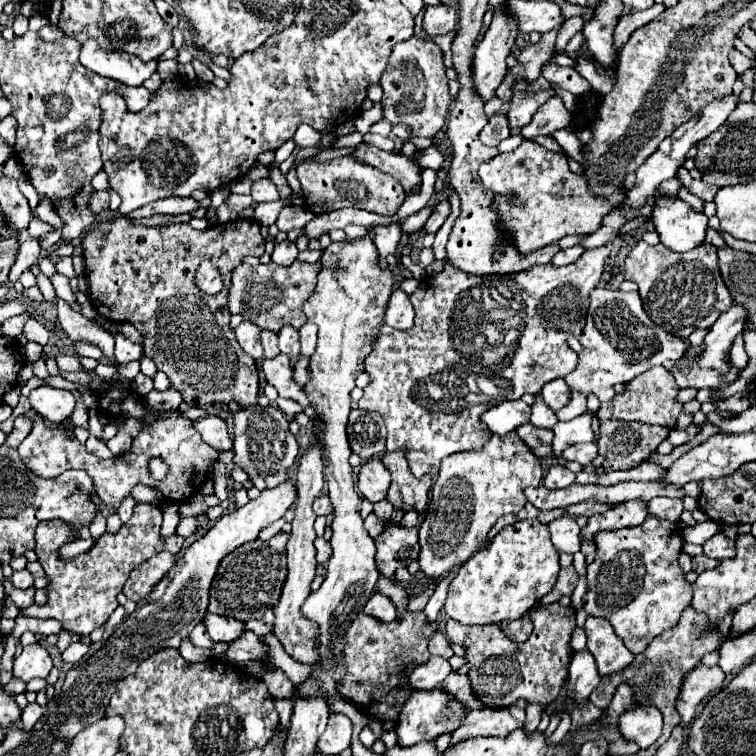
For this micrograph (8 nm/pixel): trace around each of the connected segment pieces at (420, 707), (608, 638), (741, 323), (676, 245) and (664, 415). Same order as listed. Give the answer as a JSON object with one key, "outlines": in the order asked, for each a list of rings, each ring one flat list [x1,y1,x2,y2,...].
{"outlines":[[[435,687,433,691,415,691,401,709,399,715,399,727,395,727,395,733,399,737,401,747,413,747,419,741,435,741,443,733,453,733,467,711,457,703,457,699,449,699,441,687]],[[587,617,585,633,587,651,591,651,597,659,597,669,601,671,601,677,625,669,635,659,635,655,625,649,623,641,615,635,611,623,607,623,605,619]],[[741,305,729,307,729,311,725,311,725,315,721,315,721,319,717,319,717,323,713,323,713,327,709,329,709,335,705,337,703,343,705,351,701,357,697,357,699,367,727,371,729,363,725,351,729,351,735,337,745,331,745,323,747,323,745,307]],[[663,195,653,211,653,225,659,239,671,251,685,253,705,241,707,217,693,211,679,197]],[[651,367,649,371,637,375,637,379,631,379,625,385,623,393,617,393,609,403,601,403,599,407,599,421,607,419,623,419,623,421,643,421,649,425,663,425,663,427,673,427,679,413,683,411,683,405,675,399,677,397,677,383,673,375,665,367]]]}

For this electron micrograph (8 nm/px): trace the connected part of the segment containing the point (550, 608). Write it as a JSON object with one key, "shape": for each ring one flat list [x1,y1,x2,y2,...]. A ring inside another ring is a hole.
{"shape":[[551,603,545,609,533,609,531,619,535,629,525,643,513,643,497,625,471,627,453,619,447,619,445,623,445,635,449,641,457,641,467,649,465,661,471,665,469,679,475,695,489,701,491,709,507,707,517,699,547,705,559,697,569,673,569,663,575,655,569,645,575,631,575,609,571,605,563,607,559,603]]}

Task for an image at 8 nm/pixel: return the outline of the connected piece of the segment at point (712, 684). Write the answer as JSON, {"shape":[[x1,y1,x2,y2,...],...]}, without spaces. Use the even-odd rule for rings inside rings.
{"shape":[[697,665,683,677,681,691,675,701,675,709,679,711,683,725,689,725,693,721,701,699,711,691,715,691,723,683,723,679,725,673,721,671,721,667,705,667,705,665]]}

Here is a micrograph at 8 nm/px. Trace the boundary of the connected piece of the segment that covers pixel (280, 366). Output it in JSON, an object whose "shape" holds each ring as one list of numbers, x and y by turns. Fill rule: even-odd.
{"shape":[[277,355,275,359,263,361,263,373,267,383,277,389,279,397,295,399,297,403,299,399,307,401,307,395,301,391,303,387,293,379,293,365,287,355]]}

